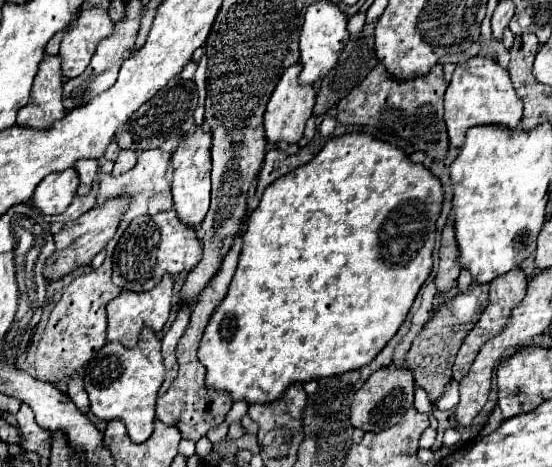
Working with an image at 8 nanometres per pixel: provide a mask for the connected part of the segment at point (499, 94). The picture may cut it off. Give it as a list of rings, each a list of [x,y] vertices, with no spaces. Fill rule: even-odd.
[[[472,57],[466,63],[460,63],[454,71],[454,77],[444,95],[446,109],[446,129],[450,137],[450,145],[462,147],[466,131],[474,125],[496,123],[504,127],[518,127],[522,117],[522,101],[516,95],[510,75],[490,57]]]

